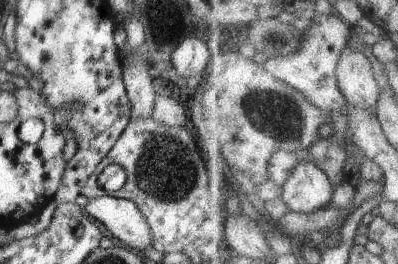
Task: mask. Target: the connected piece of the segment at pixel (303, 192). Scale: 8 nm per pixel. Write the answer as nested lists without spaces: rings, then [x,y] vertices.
[[[311,161],[301,163],[283,186],[283,197],[292,211],[312,213],[334,202],[336,188],[331,177]]]

